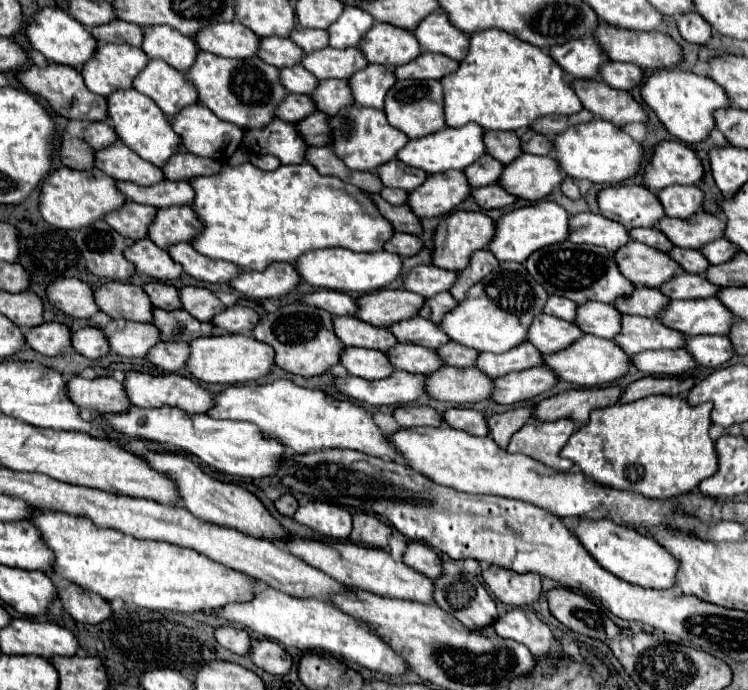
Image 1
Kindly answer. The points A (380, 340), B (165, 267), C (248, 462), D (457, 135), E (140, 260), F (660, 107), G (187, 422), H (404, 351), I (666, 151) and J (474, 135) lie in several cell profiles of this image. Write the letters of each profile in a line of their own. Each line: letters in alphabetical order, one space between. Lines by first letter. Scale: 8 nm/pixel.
A
B E
C G
D J
F
H
I

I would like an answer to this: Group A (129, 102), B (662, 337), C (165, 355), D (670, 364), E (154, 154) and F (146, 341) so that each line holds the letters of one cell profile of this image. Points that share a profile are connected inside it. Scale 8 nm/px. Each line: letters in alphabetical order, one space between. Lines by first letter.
A E
B
C
D
F

